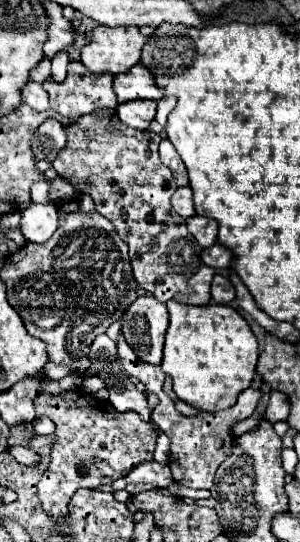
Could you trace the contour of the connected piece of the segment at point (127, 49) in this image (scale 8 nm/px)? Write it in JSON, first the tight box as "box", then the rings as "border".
{"box":[82,26,146,74],"border":[[[98,26],[92,32],[92,40],[82,48],[82,64],[94,74],[122,74],[140,62],[142,46],[146,44],[146,36],[138,30],[138,26]]]}

